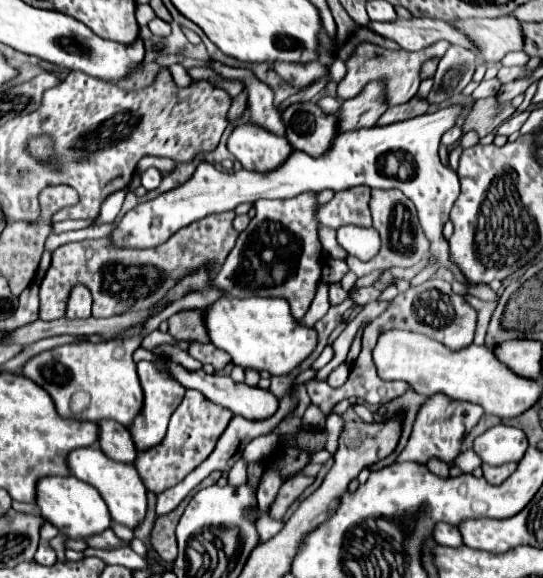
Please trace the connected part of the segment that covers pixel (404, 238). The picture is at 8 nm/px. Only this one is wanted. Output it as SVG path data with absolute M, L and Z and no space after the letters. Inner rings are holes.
M371 190L371 216L373 216L373 228L381 236L381 250L369 262L347 258L347 266L351 272L355 272L357 276L367 276L373 270L389 270L393 266L407 268L415 266L419 260L429 256L429 240L425 238L419 226L417 210L401 190Z

